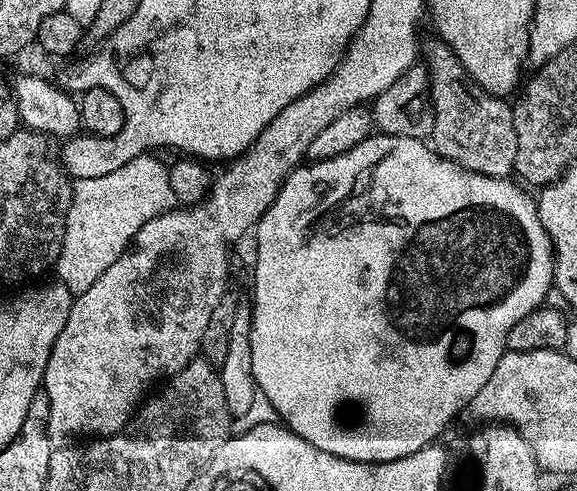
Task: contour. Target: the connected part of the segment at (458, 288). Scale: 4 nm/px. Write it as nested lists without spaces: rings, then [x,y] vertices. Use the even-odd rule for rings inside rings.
[[[373,134],[358,146],[351,148],[346,154],[331,156],[328,160],[304,162],[301,163],[299,168],[295,168],[285,178],[284,184],[274,198],[274,202],[270,202],[270,206],[262,214],[259,224],[254,229],[254,237],[256,236],[256,273],[252,276],[252,301],[250,301],[252,327],[247,329],[246,332],[248,352],[252,355],[252,376],[256,379],[257,386],[260,387],[257,388],[259,395],[270,398],[277,417],[282,421],[284,427],[290,429],[294,434],[306,438],[306,442],[318,446],[318,450],[326,450],[326,454],[334,454],[343,460],[353,460],[363,464],[381,464],[398,458],[406,458],[418,450],[427,448],[429,444],[439,441],[441,439],[439,436],[443,434],[444,427],[463,408],[465,411],[471,405],[474,394],[478,394],[478,390],[482,390],[482,386],[486,386],[490,374],[494,374],[494,366],[498,366],[498,362],[503,358],[507,349],[507,335],[510,334],[511,327],[536,308],[541,307],[545,303],[544,295],[548,291],[550,293],[553,291],[556,262],[552,239],[548,237],[548,231],[544,229],[540,216],[536,213],[535,199],[531,195],[528,197],[523,190],[525,191],[515,179],[469,172],[460,164],[442,158],[425,141],[406,138],[405,136]]]

